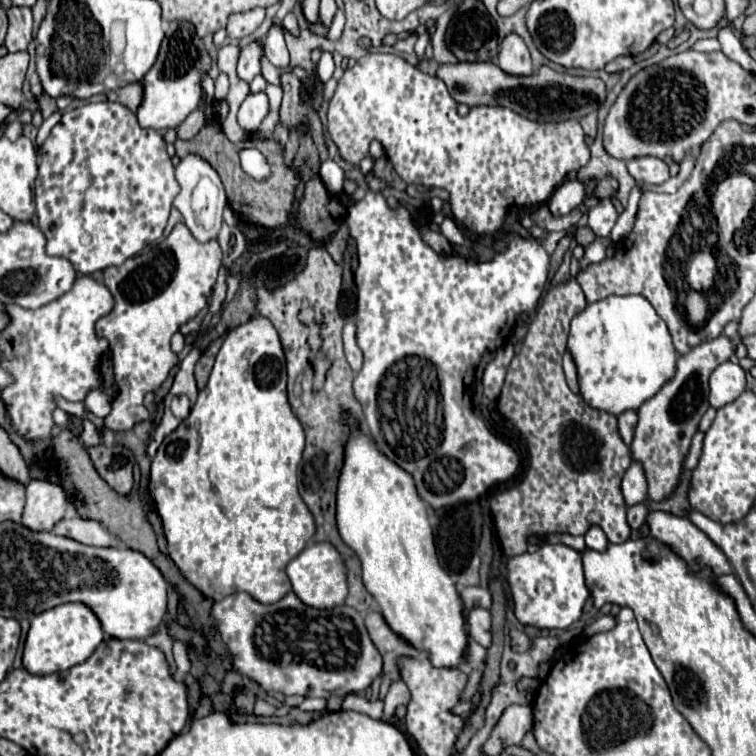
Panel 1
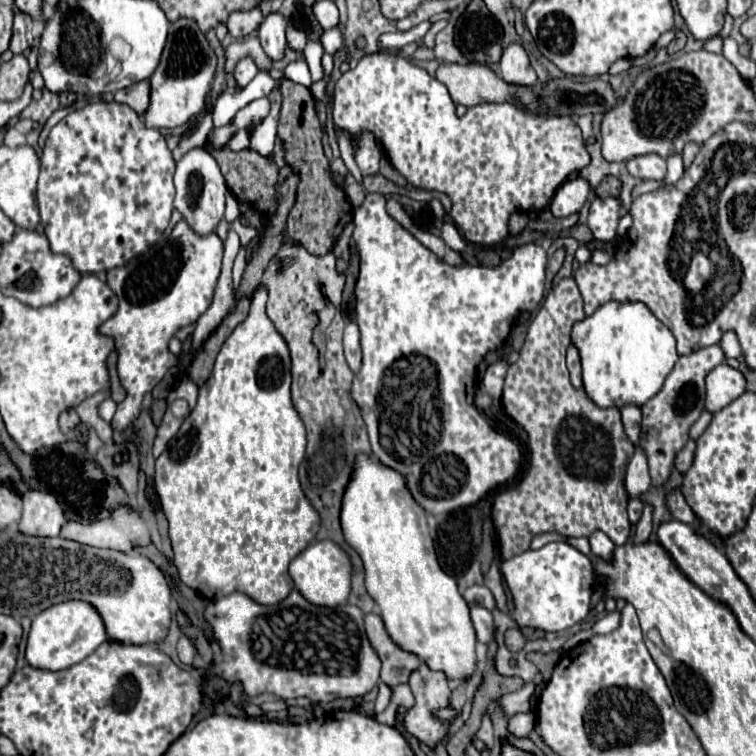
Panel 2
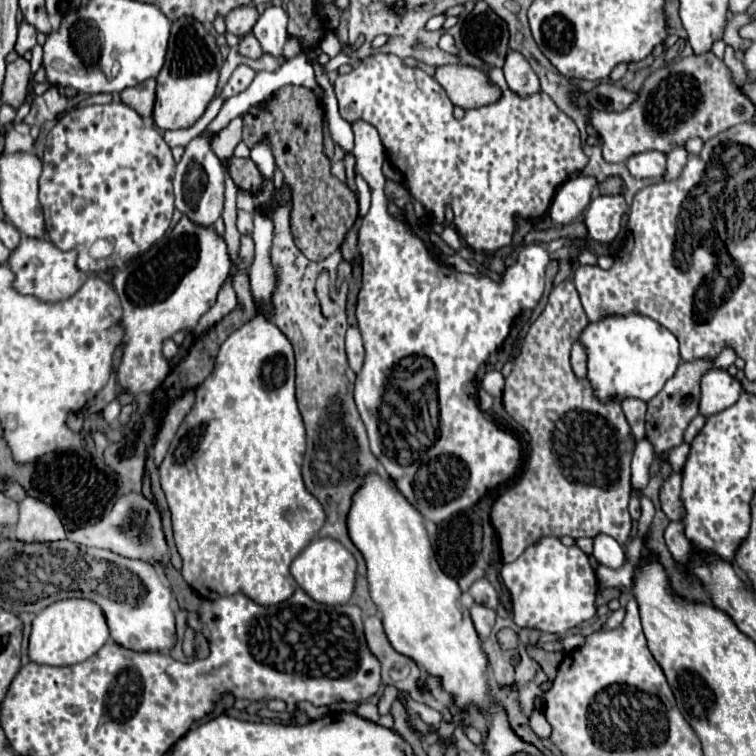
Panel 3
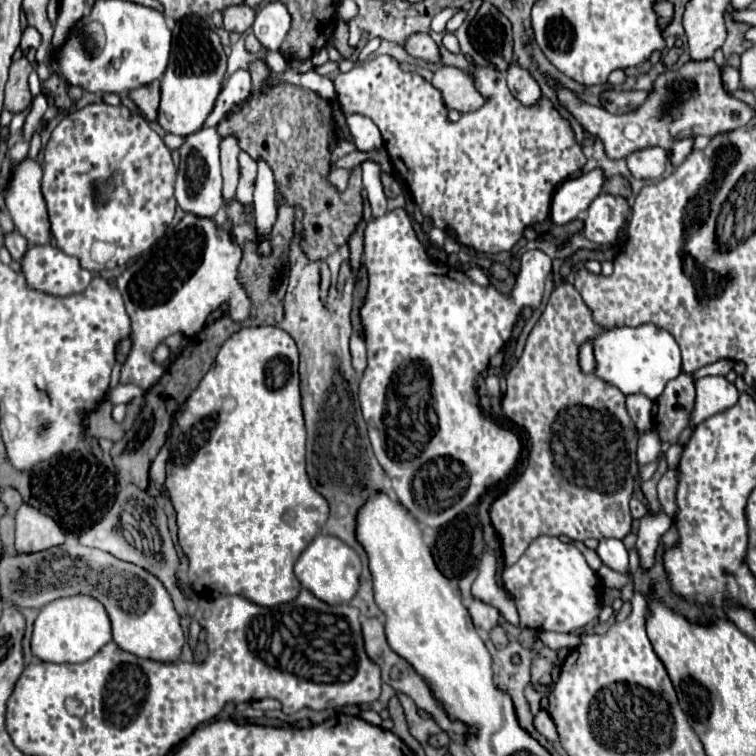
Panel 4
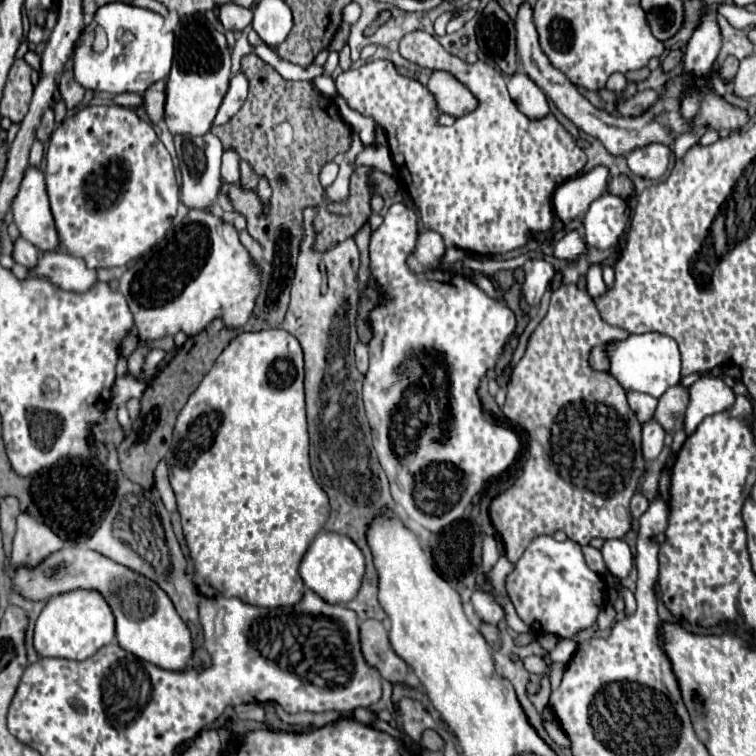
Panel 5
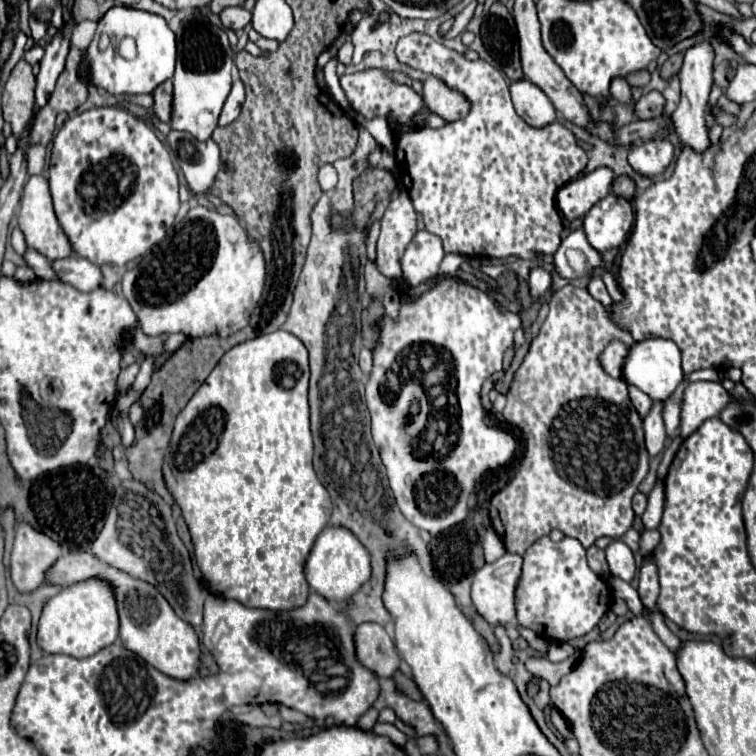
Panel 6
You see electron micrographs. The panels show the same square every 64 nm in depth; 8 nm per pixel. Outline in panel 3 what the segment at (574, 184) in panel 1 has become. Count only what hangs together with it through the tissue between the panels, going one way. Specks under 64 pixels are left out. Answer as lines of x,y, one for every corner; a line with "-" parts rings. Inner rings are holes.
576,176
566,180
550,206
550,216
556,224
570,224
572,220
576,220
582,210
588,206
588,202
592,200
592,192
596,188
596,180
590,176

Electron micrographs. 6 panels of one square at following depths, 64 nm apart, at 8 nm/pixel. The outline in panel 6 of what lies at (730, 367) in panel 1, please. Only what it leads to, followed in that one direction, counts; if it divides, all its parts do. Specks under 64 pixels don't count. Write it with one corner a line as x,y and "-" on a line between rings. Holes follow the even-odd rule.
690,382
682,398
680,436
688,438
706,418
714,418
732,400
720,382

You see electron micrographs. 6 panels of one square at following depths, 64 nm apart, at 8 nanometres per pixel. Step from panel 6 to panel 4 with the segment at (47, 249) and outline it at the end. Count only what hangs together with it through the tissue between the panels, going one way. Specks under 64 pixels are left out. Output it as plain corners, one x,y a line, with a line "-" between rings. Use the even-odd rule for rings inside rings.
28,158
28,160
22,160
20,164
16,164
10,170
10,178
8,178
6,188
4,188
4,204
6,204
6,210
12,216
12,222
14,222
16,230
30,244
48,244
52,240
48,210
46,210
46,202
42,198
40,182
42,182
42,166
36,160

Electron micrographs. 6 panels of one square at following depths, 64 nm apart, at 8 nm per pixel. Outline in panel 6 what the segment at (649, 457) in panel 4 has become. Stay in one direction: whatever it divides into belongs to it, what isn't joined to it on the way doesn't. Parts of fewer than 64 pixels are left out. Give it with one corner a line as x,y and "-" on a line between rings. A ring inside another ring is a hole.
656,402
650,410
650,414
644,418
644,436
646,436
646,450
648,456
656,456
664,448
666,440
666,430
664,430
664,420
662,420
662,402

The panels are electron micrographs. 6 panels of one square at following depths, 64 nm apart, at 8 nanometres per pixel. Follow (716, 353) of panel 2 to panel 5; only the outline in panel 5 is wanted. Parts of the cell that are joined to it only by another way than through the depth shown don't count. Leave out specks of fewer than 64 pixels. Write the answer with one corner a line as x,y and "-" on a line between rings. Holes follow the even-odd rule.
676,384
668,388
664,396
658,398
654,418
666,432
674,432
676,426
682,426
686,408
688,408
688,388
682,384

